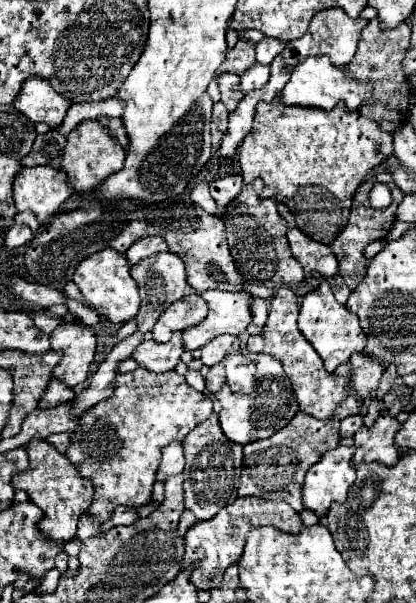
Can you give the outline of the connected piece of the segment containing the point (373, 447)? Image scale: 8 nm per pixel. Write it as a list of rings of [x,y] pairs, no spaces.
[[[386,411],[376,419],[376,423],[366,429],[362,427],[354,435],[354,447],[356,453],[352,457],[354,465],[358,463],[382,463],[382,465],[394,465],[398,463],[400,455],[394,445],[394,435],[398,431],[398,421],[390,417]]]

